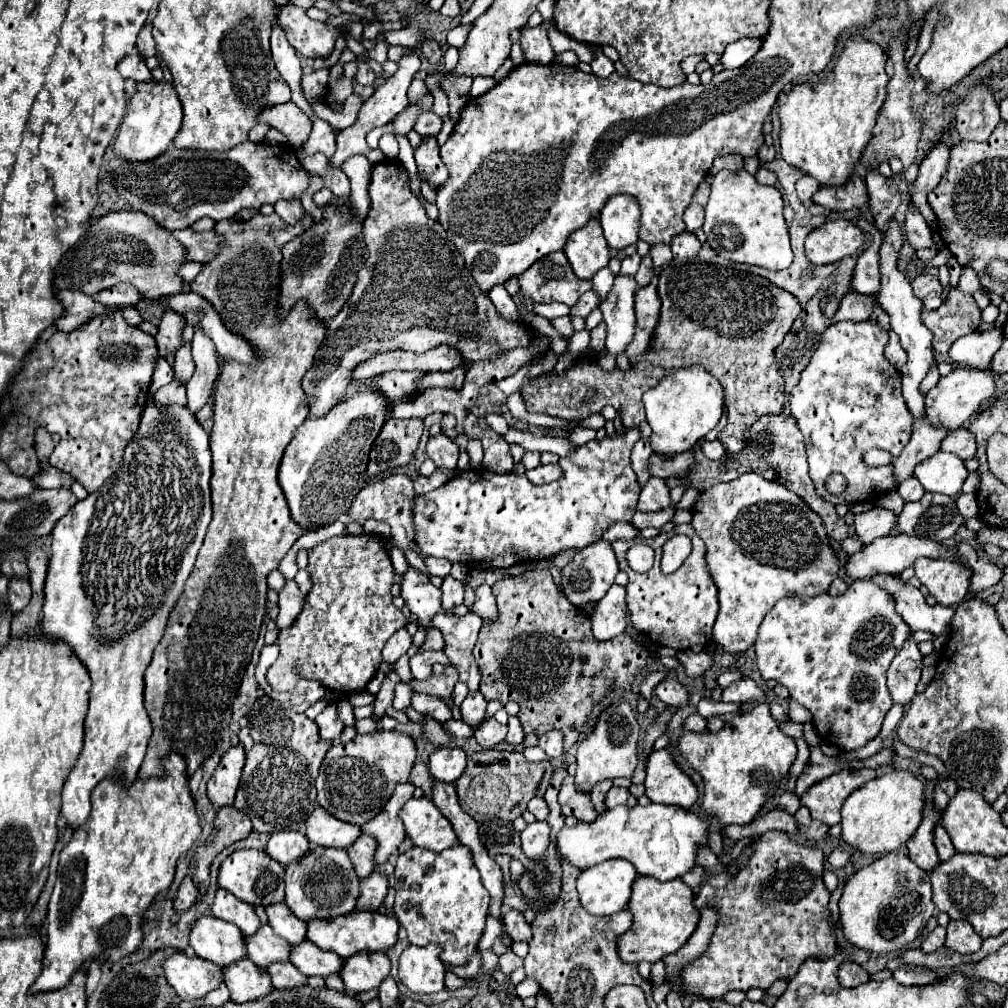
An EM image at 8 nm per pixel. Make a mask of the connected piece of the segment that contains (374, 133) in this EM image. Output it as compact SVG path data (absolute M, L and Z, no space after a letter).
M393 122L388 123L388 125L374 128L366 136L366 141L370 148L375 149L378 147L378 140L383 135L384 132L393 132L394 125Z

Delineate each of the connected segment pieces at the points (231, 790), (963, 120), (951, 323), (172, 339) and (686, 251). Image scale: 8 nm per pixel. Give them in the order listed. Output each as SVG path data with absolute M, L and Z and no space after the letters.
M242 745L230 747L222 755L220 765L216 767L216 771L212 773L212 777L208 781L208 799L214 805L218 805L218 807L232 805L238 783L240 783L240 773L242 773L242 767L244 767L244 759L246 757L244 757L244 747Z
M988 85L972 87L956 107L954 129L964 141L984 141L1000 123L998 103Z
M956 287L950 289L948 301L934 311L922 311L922 323L932 331L932 347L938 353L948 353L952 341L978 329L982 311L972 295L964 295Z
M172 309L164 311L162 321L158 325L158 335L156 335L156 345L158 345L158 351L162 357L178 351L178 347L182 345L184 325L186 325L186 319L180 313L176 313Z
M680 233L676 237L672 237L670 241L670 247L672 247L672 255L674 259L690 259L690 257L696 257L698 251L700 251L700 241L696 239L694 233Z

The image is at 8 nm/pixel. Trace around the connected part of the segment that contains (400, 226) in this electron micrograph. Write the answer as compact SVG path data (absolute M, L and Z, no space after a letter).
M398 159L372 165L368 193L372 207L362 235L370 253L364 269L358 271L352 295L328 323L314 365L304 375L302 387L310 395L310 417L320 417L340 403L352 381L352 369L378 353L394 349L420 353L436 345L452 345L468 363L476 363L496 351L526 347L532 339L528 325L498 317L492 301L476 289L442 225L426 215L424 205L412 193L410 175Z

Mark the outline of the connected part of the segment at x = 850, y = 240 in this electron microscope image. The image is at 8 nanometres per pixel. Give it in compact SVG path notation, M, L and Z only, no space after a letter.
M836 219L810 231L804 241L804 253L812 265L828 265L858 253L864 245L866 235L852 221Z

